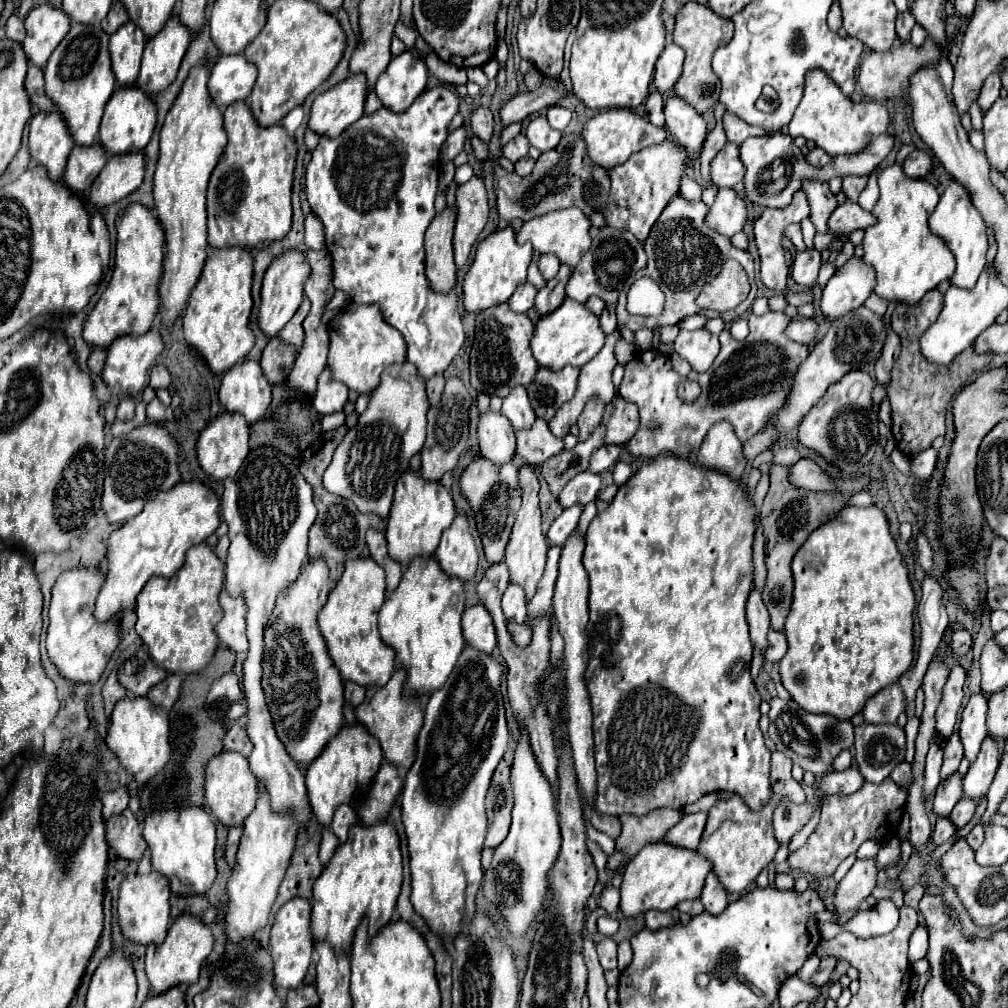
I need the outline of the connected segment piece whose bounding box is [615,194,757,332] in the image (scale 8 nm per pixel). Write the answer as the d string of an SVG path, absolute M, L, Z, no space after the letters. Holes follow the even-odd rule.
M681 194L679 196L673 196L673 200L669 200L669 204L665 206L665 212L661 212L661 216L657 218L657 224L653 224L651 228L651 234L649 238L645 240L645 252L649 256L649 262L647 266L637 272L637 276L631 278L637 280L639 276L649 276L653 278L659 288L663 290L665 294L665 308L663 308L663 314L661 316L631 316L629 312L625 312L625 298L627 298L627 288L629 284L623 286L621 294L619 294L619 302L617 302L617 320L627 326L629 330L639 330L639 328L655 328L655 326L665 326L665 324L679 324L685 316L691 316L691 314L697 314L697 312L703 312L705 316L719 316L723 318L725 322L733 322L737 320L739 316L743 316L747 312L747 308L753 304L753 298L755 298L755 292L757 292L757 286L753 282L753 258L747 250L739 250L731 244L729 238L713 232L711 228L707 228L705 224L705 214L707 214L707 206L705 202L701 200L685 200ZM725 260L737 260L743 270L749 274L749 282L751 282L751 294L749 298L729 310L729 312L709 312L709 310L701 310L697 304L695 304L695 298L697 294L701 292L703 284L707 284L709 280L713 280L719 272L721 272L721 264Z

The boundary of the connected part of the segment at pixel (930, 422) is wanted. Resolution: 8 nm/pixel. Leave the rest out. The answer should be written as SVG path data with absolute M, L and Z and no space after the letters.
M929 292L919 302L919 306L899 304L891 316L891 326L901 338L901 354L893 364L887 394L893 410L893 436L897 440L897 448L905 456L917 456L919 452L927 450L937 436L945 434L945 414L953 394L959 392L969 382L969 378L975 376L975 372L983 370L993 360L993 354L979 356L975 354L973 348L967 348L965 354L959 354L955 362L947 366L947 370L937 370L937 364L927 362L925 356L921 354L919 338L933 324L941 308L943 308L943 294Z

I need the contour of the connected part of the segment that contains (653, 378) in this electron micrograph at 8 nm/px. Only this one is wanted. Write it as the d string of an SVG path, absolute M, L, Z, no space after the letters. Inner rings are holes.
M767 312L763 316L749 314L749 336L743 342L733 340L729 334L729 326L725 324L725 328L719 334L721 352L715 358L713 366L705 374L691 374L691 378L697 378L697 382L703 388L701 396L693 404L685 404L681 398L677 398L677 386L683 382L683 376L679 376L671 368L671 362L665 354L661 354L659 350L637 352L635 358L629 364L625 364L625 376L623 376L623 382L619 386L619 394L625 400L637 404L639 416L641 416L641 426L635 432L635 436L627 442L627 452L633 458L657 458L663 452L671 452L677 458L687 458L693 450L697 450L701 446L707 430L721 420L725 420L733 426L737 438L741 442L755 436L767 424L769 416L775 414L785 404L785 398L787 398L787 392L793 384L793 374L795 374L797 366L809 356L807 346L797 344L785 336L785 328L789 322L791 322L791 318L787 318L783 312ZM653 420L661 424L657 430L651 430L647 426Z

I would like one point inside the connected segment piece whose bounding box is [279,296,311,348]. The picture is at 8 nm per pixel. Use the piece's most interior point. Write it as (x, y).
(293, 332)

